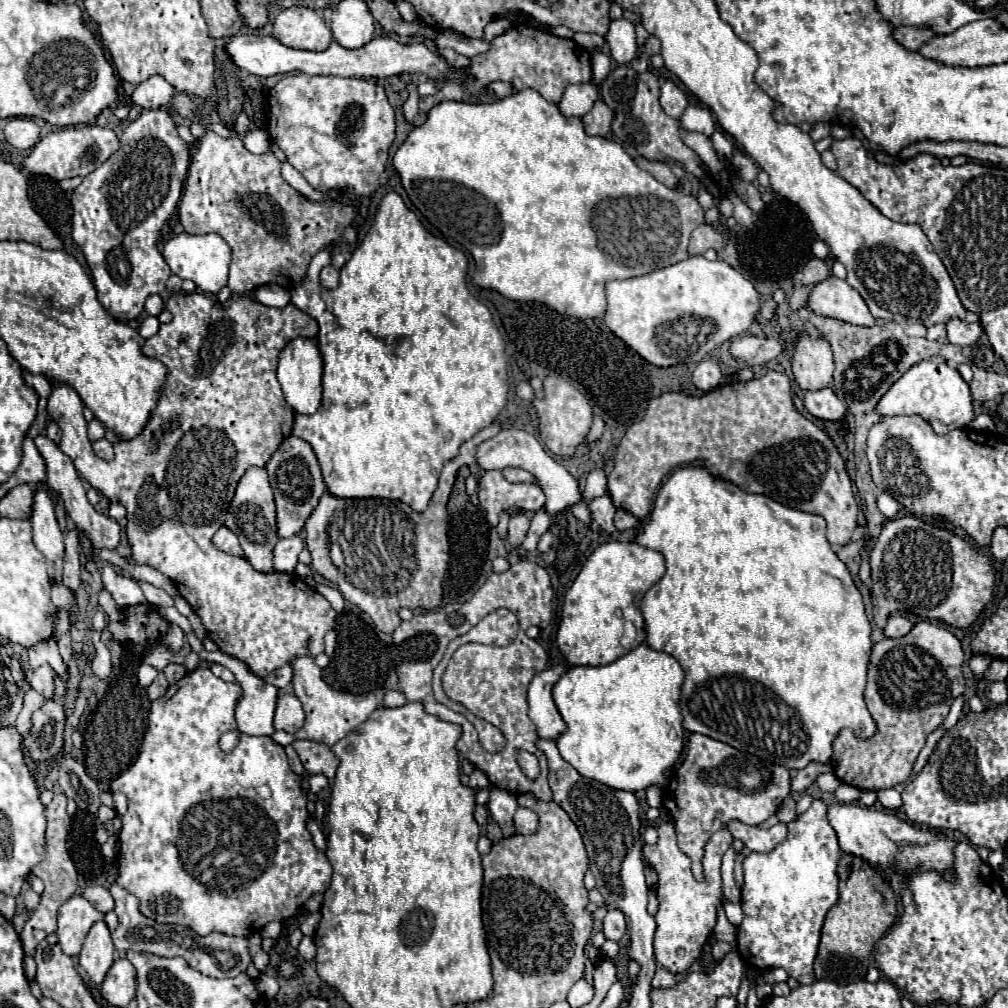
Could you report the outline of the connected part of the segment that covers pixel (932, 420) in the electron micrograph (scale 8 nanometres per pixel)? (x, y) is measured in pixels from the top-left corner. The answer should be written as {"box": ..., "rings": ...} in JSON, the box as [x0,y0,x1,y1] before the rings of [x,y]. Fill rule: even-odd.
{"box":[875,360,975,434],"rings":[[[925,360],[911,366],[879,400],[875,412],[879,416],[897,416],[897,414],[923,416],[923,420],[931,424],[935,434],[947,434],[955,428],[965,430],[975,418],[973,400],[967,382],[959,376],[955,368],[949,368],[945,362],[937,362],[937,360]]]}

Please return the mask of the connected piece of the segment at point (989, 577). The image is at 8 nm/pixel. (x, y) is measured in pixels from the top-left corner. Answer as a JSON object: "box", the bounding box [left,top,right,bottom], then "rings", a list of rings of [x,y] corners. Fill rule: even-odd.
{"box":[871,516,995,628],"rings":[[[903,516],[889,520],[877,544],[871,550],[871,596],[873,596],[873,614],[875,618],[903,614],[903,616],[917,616],[927,620],[939,620],[953,628],[969,628],[985,604],[993,598],[995,588],[995,574],[991,566],[991,558],[977,552],[971,542],[953,534],[947,528],[937,528],[925,522],[919,516]]]}

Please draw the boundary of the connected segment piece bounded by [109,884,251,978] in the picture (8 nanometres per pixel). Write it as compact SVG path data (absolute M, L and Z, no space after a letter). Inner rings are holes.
M111 884L109 892L115 900L115 914L119 918L119 926L111 934L111 940L119 952L137 950L137 952L149 952L155 956L163 956L163 958L181 956L193 968L197 968L201 974L207 974L213 978L233 978L247 970L247 966L251 962L249 938L227 936L227 934L217 934L217 932L213 932L209 936L199 936L191 928L185 928L179 924L159 924L151 918L145 918L139 912L137 898L133 894L129 894L127 890L123 890L121 886Z

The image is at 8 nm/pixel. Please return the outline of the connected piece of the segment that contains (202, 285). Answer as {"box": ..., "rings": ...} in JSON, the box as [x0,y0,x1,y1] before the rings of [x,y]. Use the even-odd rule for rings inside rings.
{"box":[163,232,231,294],"rings":[[[187,232],[173,236],[165,248],[163,258],[169,264],[171,272],[179,278],[189,278],[197,284],[197,288],[205,294],[217,294],[221,288],[227,286],[227,272],[231,264],[231,248],[229,244],[217,236],[217,234],[205,234],[205,236],[191,236]]]}

